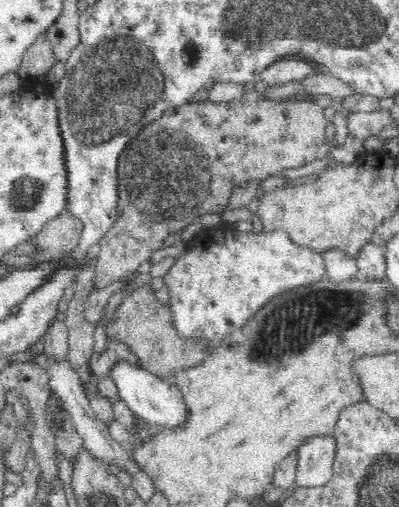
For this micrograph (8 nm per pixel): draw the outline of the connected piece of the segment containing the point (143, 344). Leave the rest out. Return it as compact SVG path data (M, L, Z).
M150 284L124 292L123 302L117 307L114 320L104 326L104 330L107 336L118 338L130 346L136 354L138 364L162 379L174 379L174 371L196 366L206 356L205 343L193 343L172 328L168 303L158 302Z

